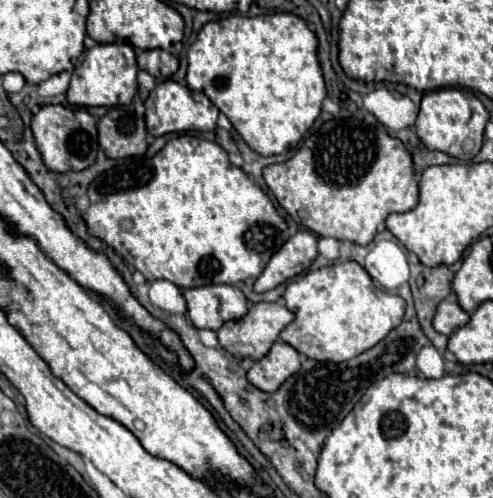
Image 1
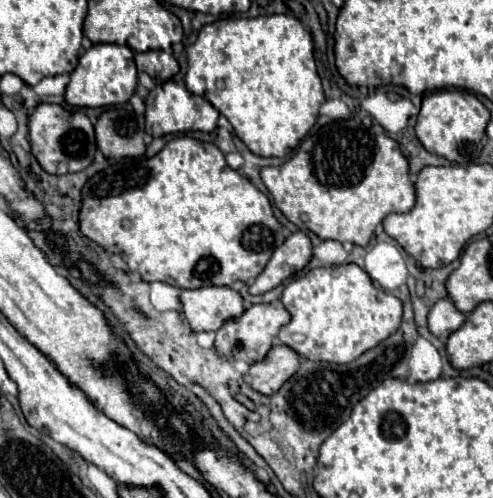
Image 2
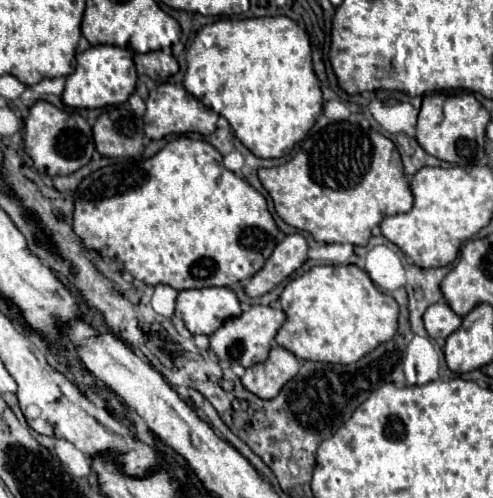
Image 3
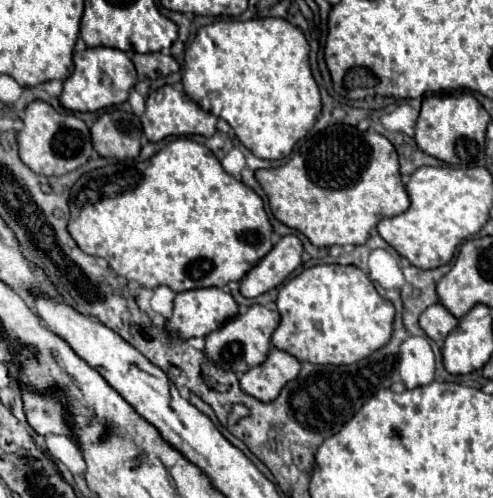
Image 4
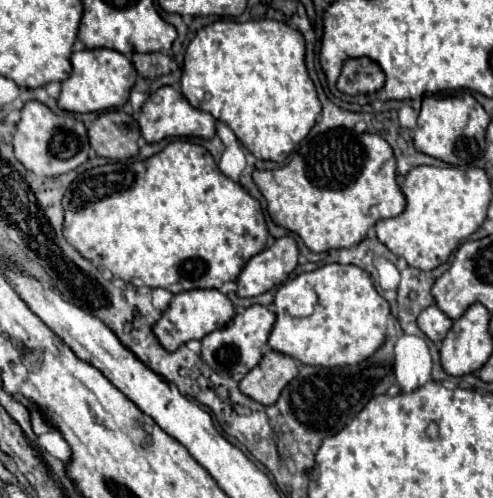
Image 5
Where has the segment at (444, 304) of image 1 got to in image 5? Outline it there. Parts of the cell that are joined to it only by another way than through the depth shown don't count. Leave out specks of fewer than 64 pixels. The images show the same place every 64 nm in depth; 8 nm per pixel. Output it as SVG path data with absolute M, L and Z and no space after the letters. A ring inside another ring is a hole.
M428 306L424 312L420 312L418 316L418 328L432 340L432 342L440 342L444 340L444 336L448 334L452 326L452 320L438 310L438 306Z

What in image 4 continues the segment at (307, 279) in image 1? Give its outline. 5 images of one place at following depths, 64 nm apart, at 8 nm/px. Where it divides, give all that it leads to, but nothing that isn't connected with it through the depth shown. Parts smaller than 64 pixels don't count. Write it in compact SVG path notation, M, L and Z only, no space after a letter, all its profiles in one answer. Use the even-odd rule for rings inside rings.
M322 264L286 282L276 298L280 324L272 334L278 350L310 364L354 364L382 348L392 334L394 306L382 298L366 272L356 266Z

